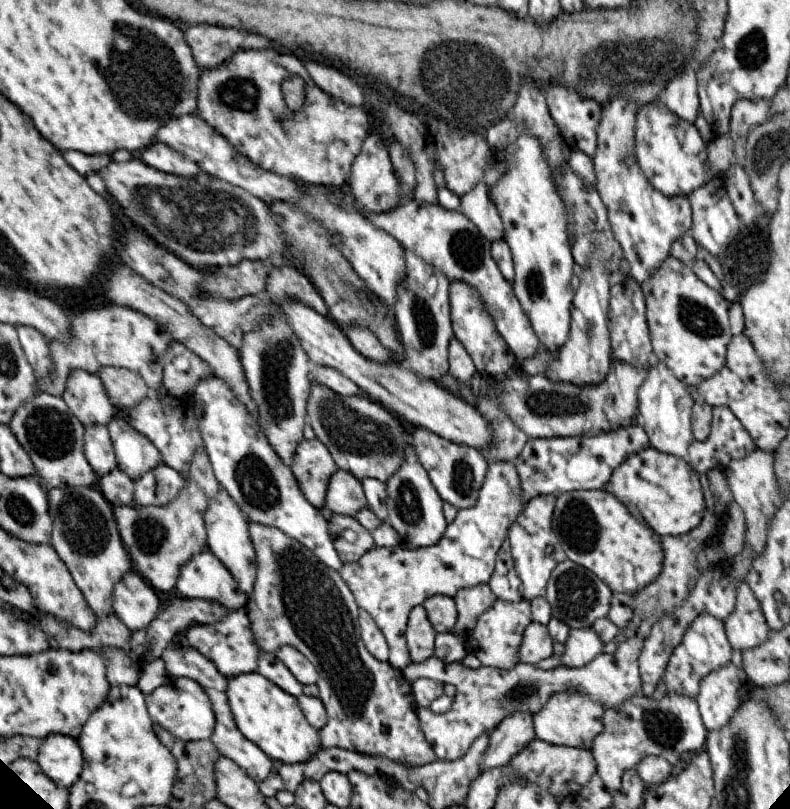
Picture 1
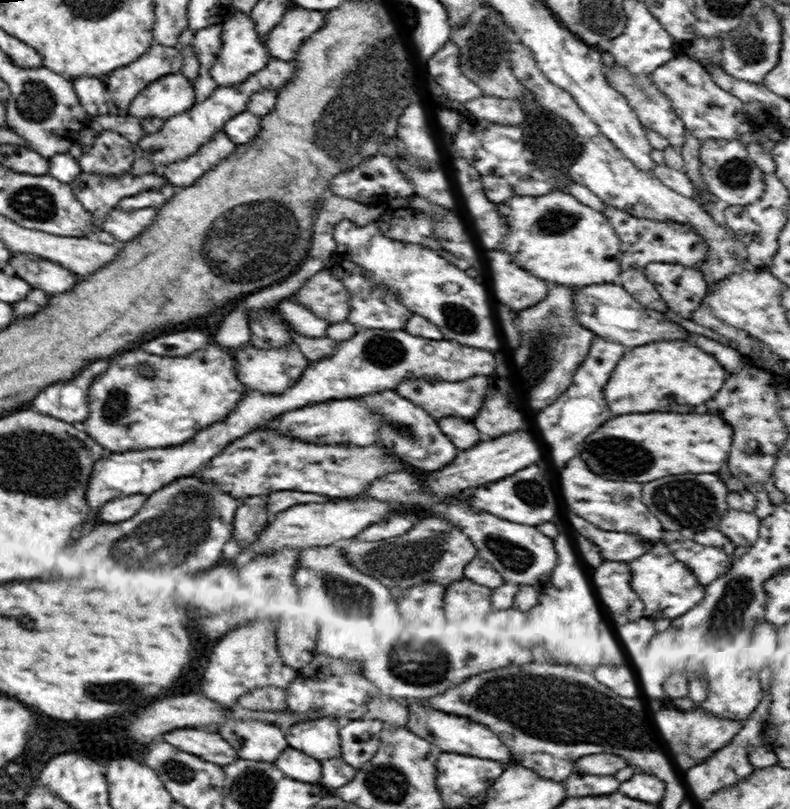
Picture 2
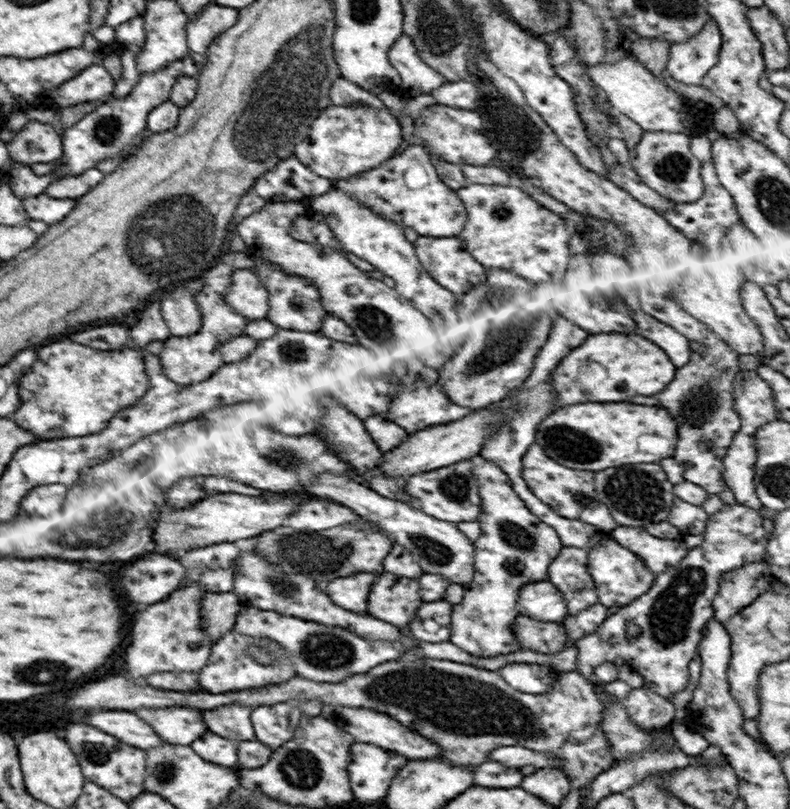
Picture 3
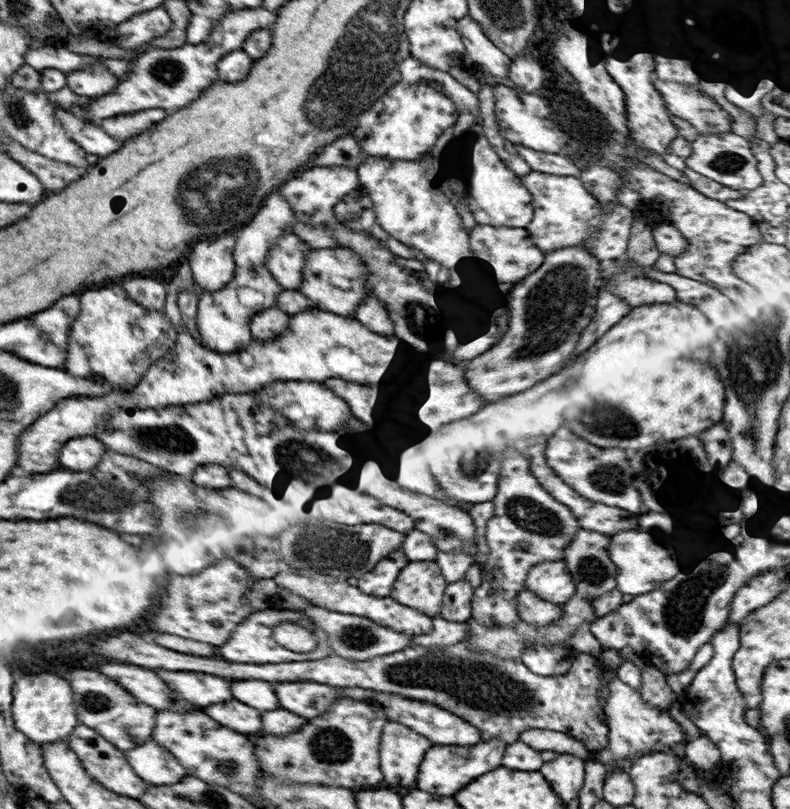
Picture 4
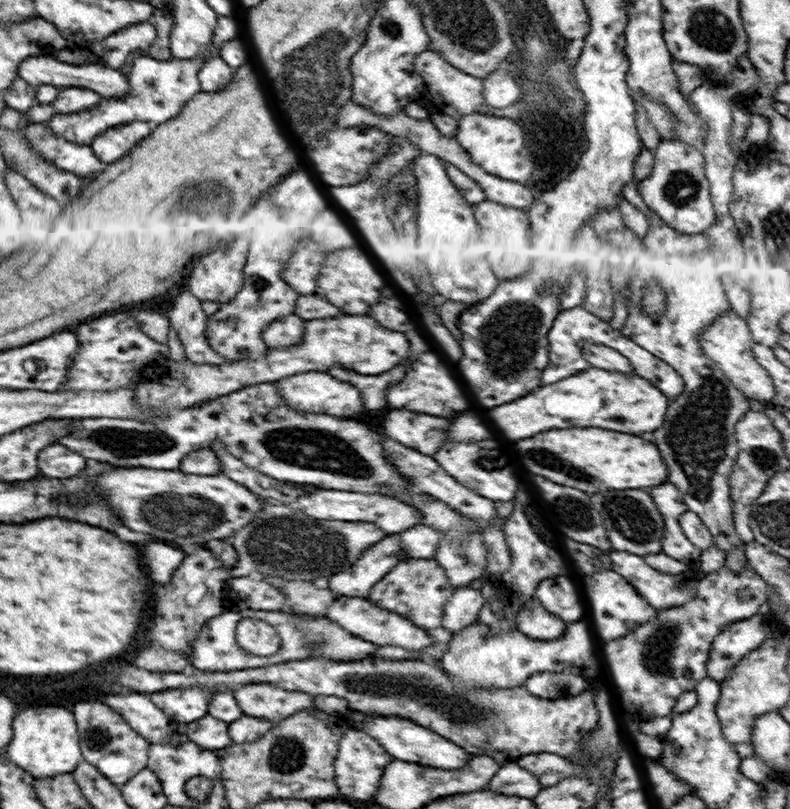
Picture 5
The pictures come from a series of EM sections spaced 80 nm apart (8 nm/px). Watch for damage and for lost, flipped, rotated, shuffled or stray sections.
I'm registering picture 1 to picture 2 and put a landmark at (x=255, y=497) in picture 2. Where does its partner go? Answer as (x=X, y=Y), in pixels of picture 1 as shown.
(x=279, y=260)

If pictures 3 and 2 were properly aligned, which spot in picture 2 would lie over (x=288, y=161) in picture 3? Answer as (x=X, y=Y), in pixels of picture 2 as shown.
(x=376, y=162)

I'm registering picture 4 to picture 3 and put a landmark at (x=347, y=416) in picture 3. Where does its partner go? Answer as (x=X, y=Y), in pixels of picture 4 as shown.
(x=357, y=417)

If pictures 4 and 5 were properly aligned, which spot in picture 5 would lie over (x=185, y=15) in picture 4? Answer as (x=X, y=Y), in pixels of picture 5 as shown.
(x=172, y=26)

